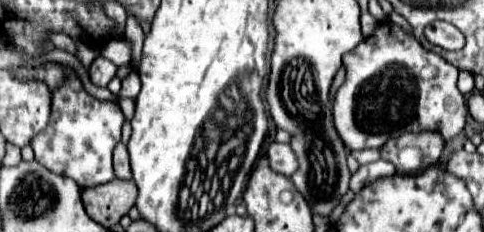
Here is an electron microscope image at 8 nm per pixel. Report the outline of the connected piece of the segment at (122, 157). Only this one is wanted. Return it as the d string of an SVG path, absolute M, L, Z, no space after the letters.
M120 141L114 149L114 173L118 179L130 179L130 163L128 163L128 151L126 145Z

